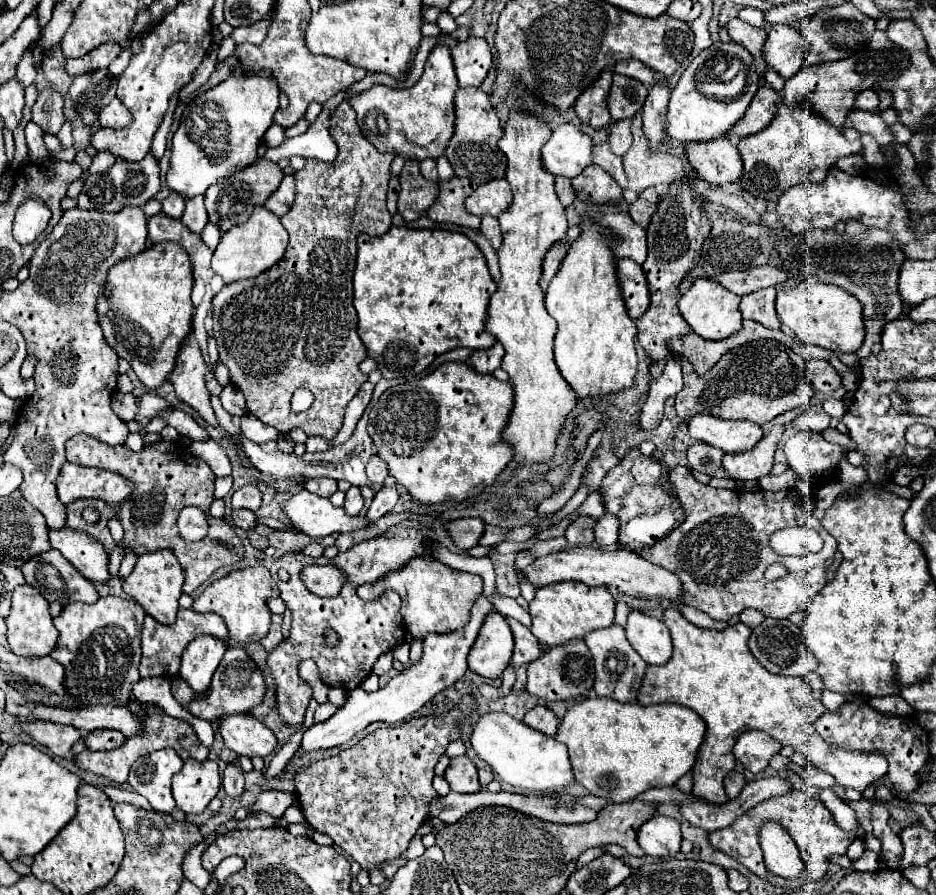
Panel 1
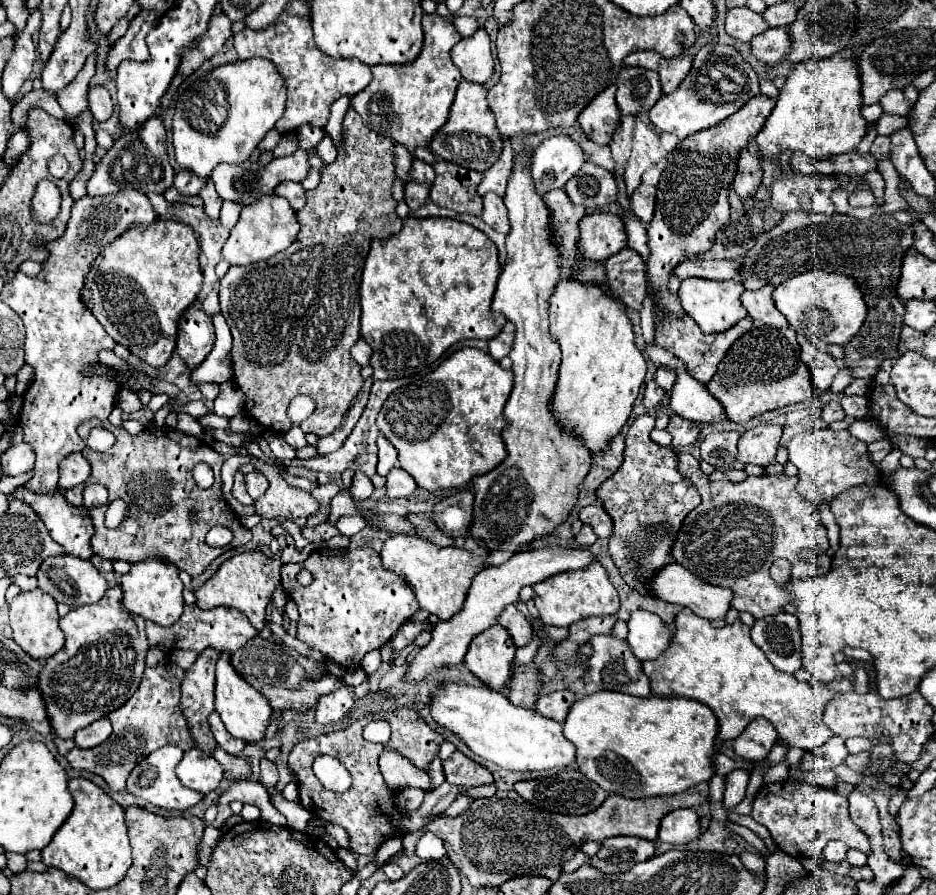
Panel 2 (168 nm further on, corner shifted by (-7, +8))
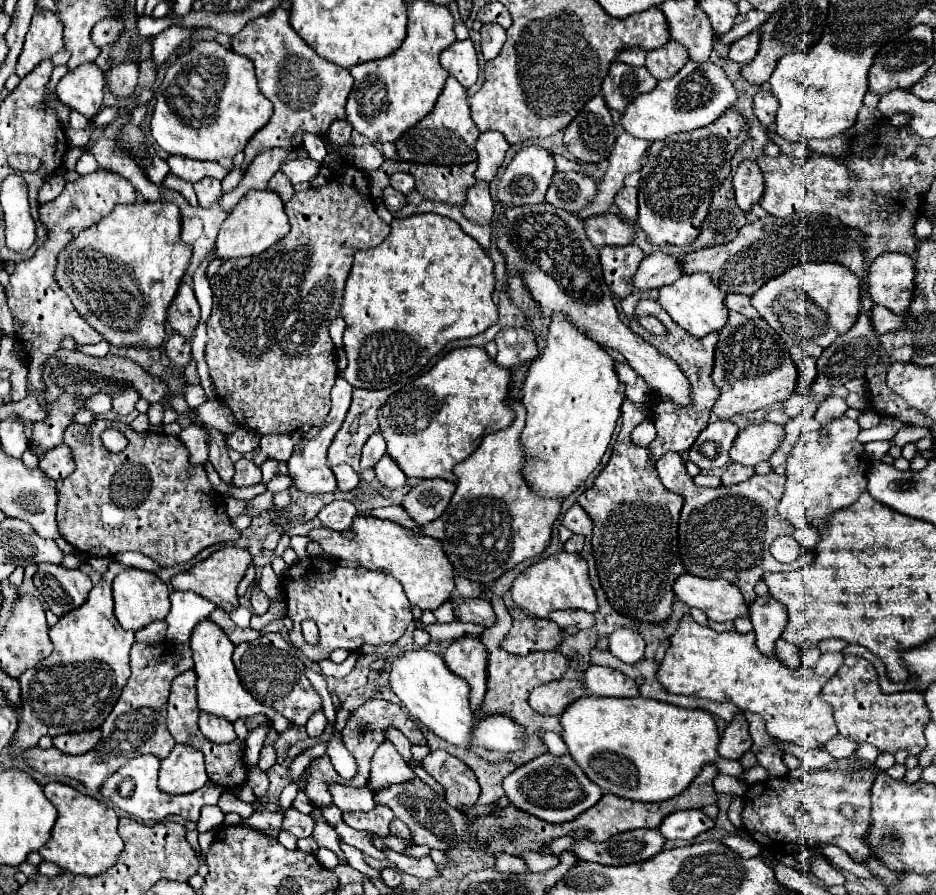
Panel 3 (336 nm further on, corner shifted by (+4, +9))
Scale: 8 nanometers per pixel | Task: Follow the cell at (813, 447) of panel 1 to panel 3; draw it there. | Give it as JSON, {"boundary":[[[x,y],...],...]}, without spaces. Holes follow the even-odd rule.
{"boundary":[[[848,417],[830,425],[802,433],[786,461],[786,489],[778,503],[778,513],[794,527],[822,527],[834,511],[852,505],[864,491],[864,473],[870,459],[864,445],[856,439],[860,425]]]}

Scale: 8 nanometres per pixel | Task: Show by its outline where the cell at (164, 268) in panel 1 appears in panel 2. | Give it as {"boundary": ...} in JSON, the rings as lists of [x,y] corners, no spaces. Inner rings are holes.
{"boundary":[[[157,220],[151,226],[131,226],[127,234],[103,248],[95,262],[97,270],[95,266],[91,268],[83,288],[83,302],[87,308],[117,344],[125,346],[131,354],[139,356],[153,368],[165,366],[175,350],[179,318],[189,306],[195,304],[201,292],[203,274],[199,270],[199,246],[193,230],[173,220]]]}

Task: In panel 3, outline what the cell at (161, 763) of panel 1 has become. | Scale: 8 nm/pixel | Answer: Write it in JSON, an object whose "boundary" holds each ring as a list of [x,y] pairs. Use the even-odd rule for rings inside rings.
{"boundary":[[[152,755],[134,757],[132,761],[122,765],[116,773],[112,773],[104,781],[104,785],[100,787],[100,793],[104,795],[104,799],[112,801],[116,807],[120,807],[122,811],[126,811],[126,813],[130,813],[130,815],[134,815],[136,819],[142,819],[142,821],[162,821],[168,815],[180,815],[186,821],[196,823],[200,819],[202,805],[206,805],[206,803],[216,805],[220,793],[224,791],[222,787],[202,787],[202,789],[196,789],[188,795],[172,797],[168,793],[162,793],[156,785],[158,783],[158,767],[160,767],[158,757],[152,757]]]}

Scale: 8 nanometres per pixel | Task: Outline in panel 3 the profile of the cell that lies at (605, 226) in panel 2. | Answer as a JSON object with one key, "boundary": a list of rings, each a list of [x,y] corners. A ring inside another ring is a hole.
{"boundary":[[[614,213],[590,217],[586,221],[586,233],[596,249],[604,245],[628,245],[634,239],[634,227]]]}

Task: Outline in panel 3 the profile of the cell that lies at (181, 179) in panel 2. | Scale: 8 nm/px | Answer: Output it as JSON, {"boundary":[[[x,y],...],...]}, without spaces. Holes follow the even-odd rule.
{"boundary":[[[168,155],[166,157],[166,163],[170,165],[170,173],[180,177],[180,179],[186,179],[190,183],[196,183],[200,181],[202,177],[210,175],[210,177],[216,177],[216,179],[224,179],[230,169],[224,169],[222,165],[218,163],[210,163],[210,161],[196,161],[196,159],[186,159],[186,157],[180,157],[180,155]]]}

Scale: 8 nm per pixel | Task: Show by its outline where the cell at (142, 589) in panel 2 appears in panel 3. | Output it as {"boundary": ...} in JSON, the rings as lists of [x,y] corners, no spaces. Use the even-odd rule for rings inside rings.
{"boundary":[[[124,569],[120,575],[116,575],[112,583],[112,593],[114,593],[114,615],[118,623],[128,631],[138,631],[154,621],[162,621],[170,611],[170,599],[168,599],[170,591],[166,583],[162,583],[150,571]]]}

